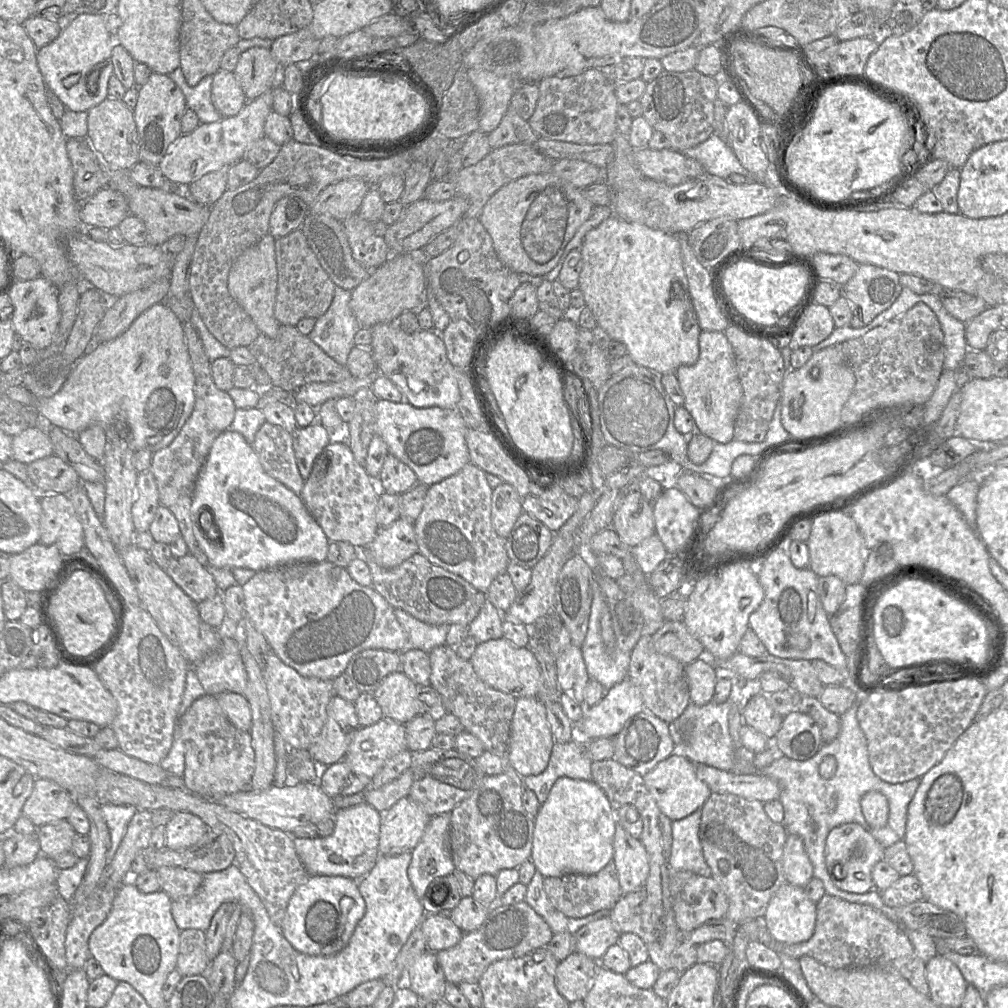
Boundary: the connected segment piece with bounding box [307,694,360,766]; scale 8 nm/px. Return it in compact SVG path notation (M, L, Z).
M334 694L327 706L327 719L308 753L327 766L343 760L349 744L360 728L354 703Z

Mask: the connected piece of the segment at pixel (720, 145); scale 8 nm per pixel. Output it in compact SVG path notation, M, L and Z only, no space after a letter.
M714 133L699 145L682 151L682 154L698 161L709 174L727 179L737 173L747 177L750 182L755 181L731 147Z

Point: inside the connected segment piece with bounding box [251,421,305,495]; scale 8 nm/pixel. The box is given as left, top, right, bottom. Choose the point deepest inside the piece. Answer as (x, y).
(273, 445)

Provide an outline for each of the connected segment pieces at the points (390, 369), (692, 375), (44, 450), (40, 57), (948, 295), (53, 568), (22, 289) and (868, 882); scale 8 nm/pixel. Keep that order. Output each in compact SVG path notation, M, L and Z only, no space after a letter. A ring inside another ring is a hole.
M378 323L370 328L370 352L378 374L390 379L403 393L404 400L417 408L455 409L460 400L457 369L447 357L441 333L418 330L406 333L394 323Z
M701 331L697 362L693 365L679 366L675 374L684 395L683 406L693 417L696 431L708 436L714 442L732 441L743 388L736 369L735 354L725 333Z
M29 427L12 437L12 459L29 464L53 455L53 445L41 427Z
M83 13L63 28L55 40L37 50L37 64L45 84L61 100L65 110L88 111L109 97L109 79L114 74L112 49L106 15ZM88 76L93 92L89 92Z
M939 289L939 295L947 312L964 323L988 308L984 299L961 290Z
M39 542L21 553L10 555L9 579L20 586L25 592L40 592L44 589L54 579L64 558L57 546L44 545Z
M38 277L34 280L14 283L7 295L9 295L14 307L11 321L15 332L24 341L32 344L36 350L47 348L52 343L60 322L59 288L44 277Z
M858 823L833 828L826 839L826 867L834 885L844 891L863 894L874 888L872 870L884 858L885 849Z

